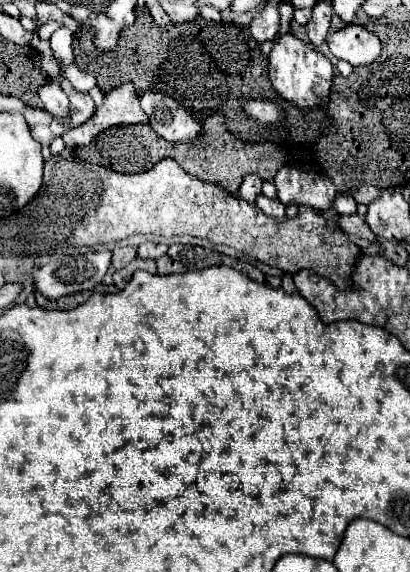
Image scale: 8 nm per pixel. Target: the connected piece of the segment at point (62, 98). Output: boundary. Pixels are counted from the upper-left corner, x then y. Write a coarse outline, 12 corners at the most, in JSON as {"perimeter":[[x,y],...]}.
{"perimeter":[[49,81],[39,89],[39,99],[55,119],[65,119],[69,99]]}

